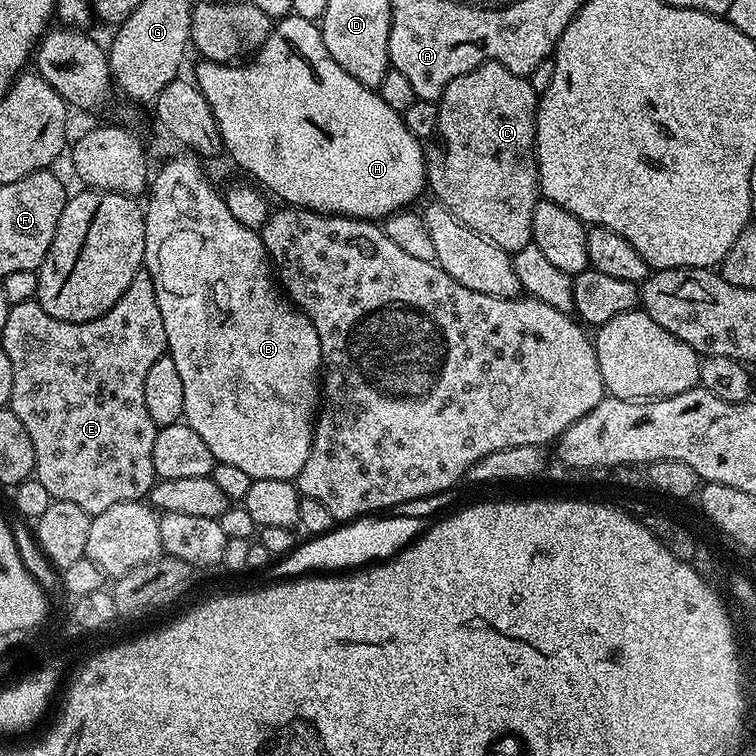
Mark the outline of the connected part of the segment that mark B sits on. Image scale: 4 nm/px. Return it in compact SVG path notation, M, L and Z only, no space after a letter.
M184 154L188 156L176 156L173 160L168 160L160 168L160 173L153 175L150 180L150 193L148 204L144 208L144 225L146 226L146 250L144 251L144 268L150 274L150 278L154 282L154 294L158 298L158 310L162 310L162 322L166 326L166 338L168 339L167 355L174 358L174 366L178 366L178 375L182 377L182 394L184 395L184 420L198 434L198 438L202 438L202 442L206 442L206 446L210 446L210 454L213 461L230 462L230 466L239 466L245 474L250 474L252 481L261 480L262 478L278 478L279 480L295 481L297 474L302 470L302 466L306 466L306 458L312 449L312 437L314 435L314 425L318 415L318 385L322 380L322 346L318 342L318 330L314 330L314 326L310 322L310 318L304 315L299 308L293 306L278 291L277 285L274 283L273 273L270 271L270 257L264 248L264 239L260 237L259 231L254 228L242 226L242 222L237 222L230 214L230 209L226 207L223 195L219 191L212 189L212 184L208 181L208 176L204 173L204 168L199 164L201 161L195 155Z

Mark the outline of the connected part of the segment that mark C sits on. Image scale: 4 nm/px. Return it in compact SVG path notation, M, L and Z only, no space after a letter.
M488 60L474 70L454 78L444 87L444 93L440 96L436 135L426 148L426 167L428 169L426 184L430 192L436 195L433 197L439 203L447 206L452 211L452 214L459 218L467 228L474 230L479 236L485 236L486 239L494 242L504 252L509 254L514 254L532 243L532 219L534 218L534 206L538 199L538 173L536 171L536 109L538 107L538 92L532 89L532 82L531 79L514 74L506 66L499 64L497 60Z

